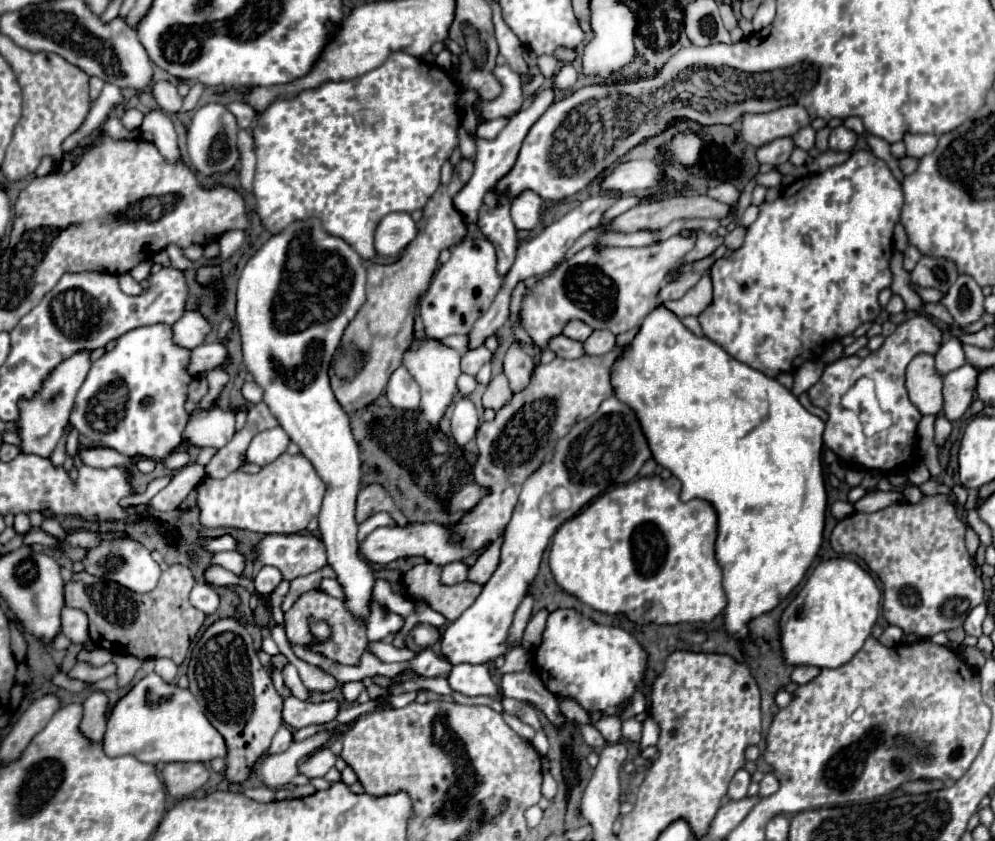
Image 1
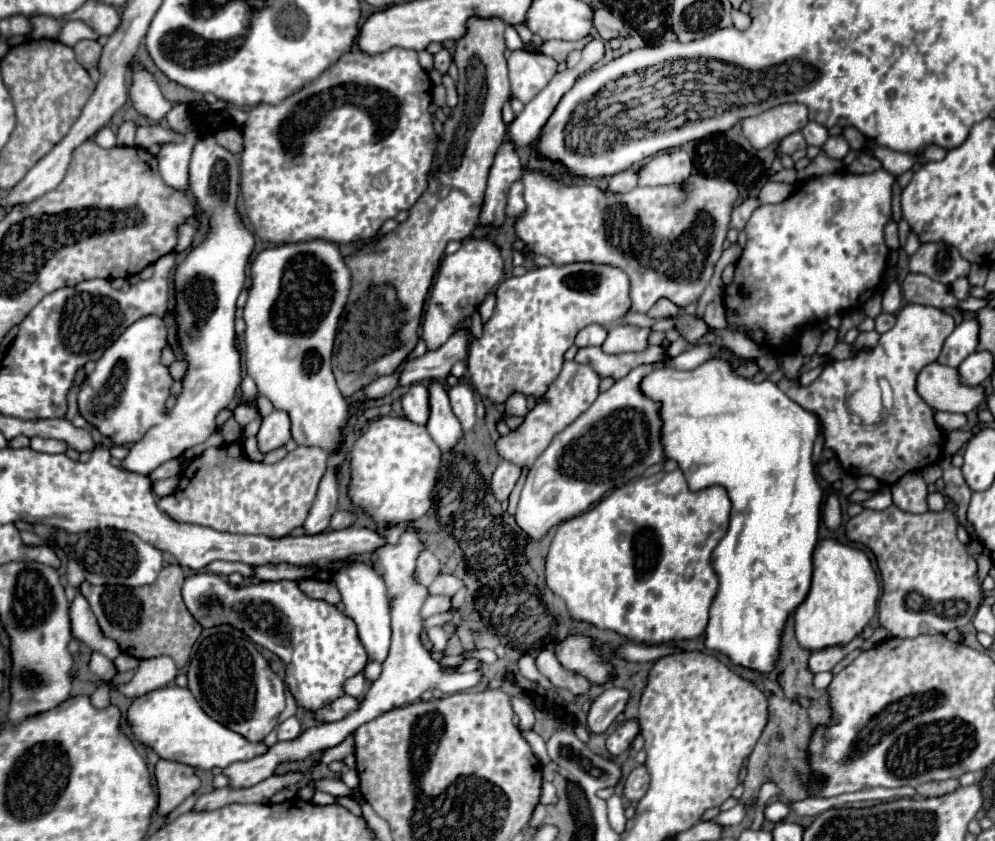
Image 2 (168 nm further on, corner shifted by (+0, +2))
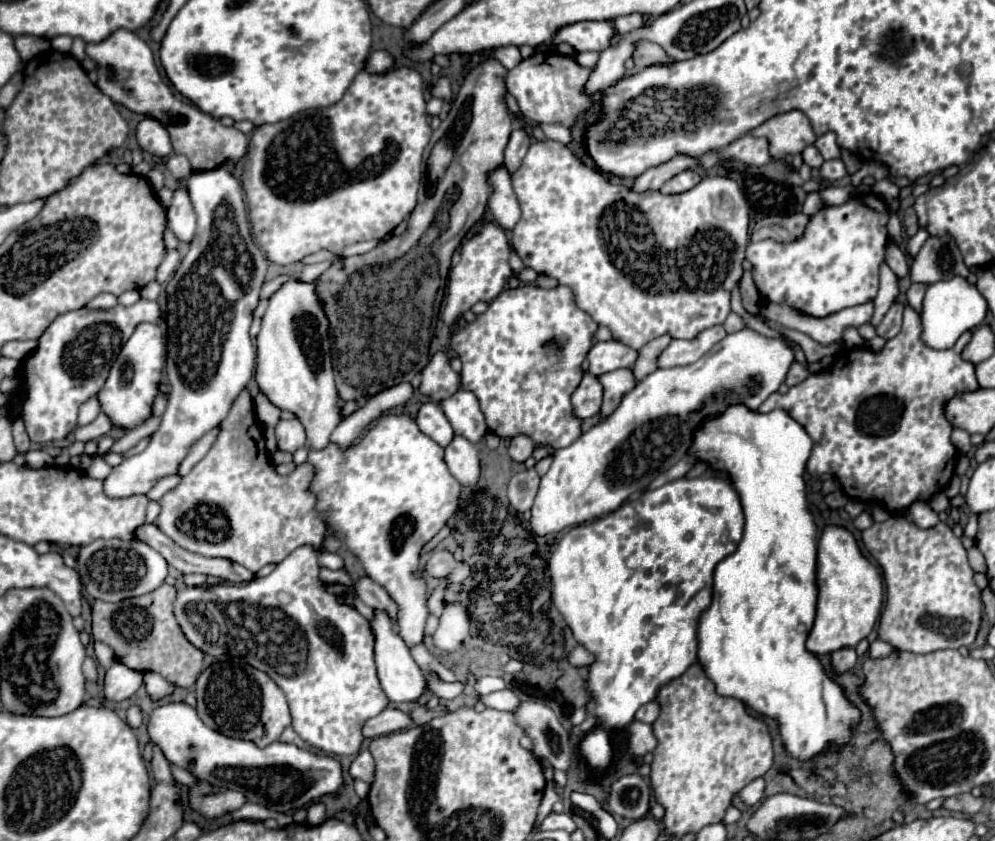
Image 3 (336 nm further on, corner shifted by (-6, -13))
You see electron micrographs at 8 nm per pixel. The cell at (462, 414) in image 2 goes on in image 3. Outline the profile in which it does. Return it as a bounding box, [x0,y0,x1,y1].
[440,389,488,443]

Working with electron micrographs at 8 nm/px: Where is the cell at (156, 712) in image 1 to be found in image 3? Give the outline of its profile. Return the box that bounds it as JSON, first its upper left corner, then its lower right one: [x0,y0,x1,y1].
[148,703,342,813]

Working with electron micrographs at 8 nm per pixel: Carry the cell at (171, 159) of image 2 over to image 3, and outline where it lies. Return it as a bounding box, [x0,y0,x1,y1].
[168,187,196,243]

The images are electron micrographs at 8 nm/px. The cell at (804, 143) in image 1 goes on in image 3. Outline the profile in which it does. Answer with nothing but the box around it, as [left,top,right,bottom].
[814,133,840,159]

